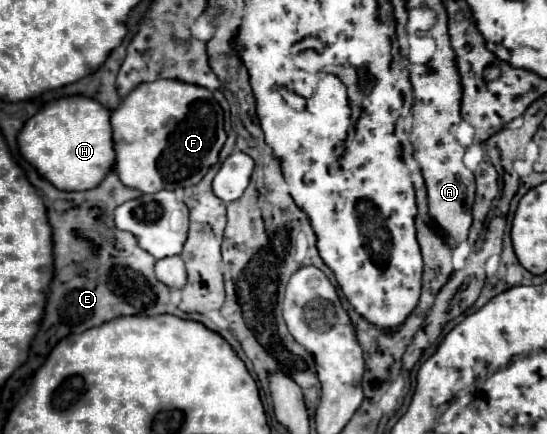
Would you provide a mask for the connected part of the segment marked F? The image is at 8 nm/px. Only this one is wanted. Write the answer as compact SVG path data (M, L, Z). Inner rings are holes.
M154 80L138 84L112 112L112 130L116 150L114 170L118 178L122 180L122 184L146 194L198 184L210 170L210 166L218 162L218 154L226 142L224 112L214 94L202 86L178 80Z

